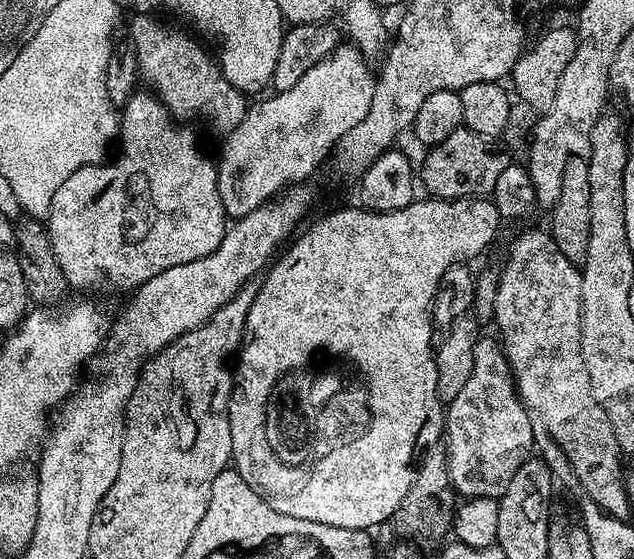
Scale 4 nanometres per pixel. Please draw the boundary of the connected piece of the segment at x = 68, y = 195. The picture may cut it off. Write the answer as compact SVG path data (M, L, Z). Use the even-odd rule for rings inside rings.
M134 92L120 111L121 151L117 159L71 172L59 184L55 196L51 196L49 239L55 248L55 260L59 260L59 268L63 268L63 276L67 276L74 291L90 290L93 294L132 291L151 280L151 276L175 268L175 264L187 264L215 252L225 235L227 215L223 200L219 200L214 159L201 151L197 134L189 127L192 125L175 120L156 94L141 93Z

